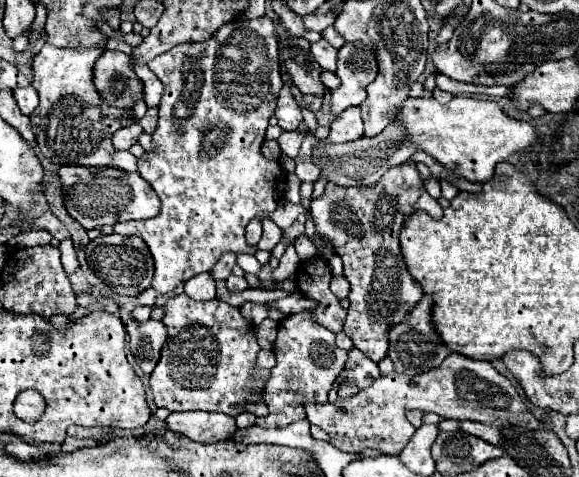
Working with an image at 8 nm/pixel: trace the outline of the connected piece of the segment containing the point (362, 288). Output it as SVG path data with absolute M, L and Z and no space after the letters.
M413 163L391 167L381 181L371 187L339 189L327 185L323 197L311 201L309 213L315 221L315 229L333 243L335 253L343 259L345 277L351 283L351 307L343 331L351 337L353 345L375 363L387 355L389 329L399 325L423 297L419 283L415 283L405 269L399 249L403 221L415 211L425 211L436 220L443 217L443 207L425 191Z

